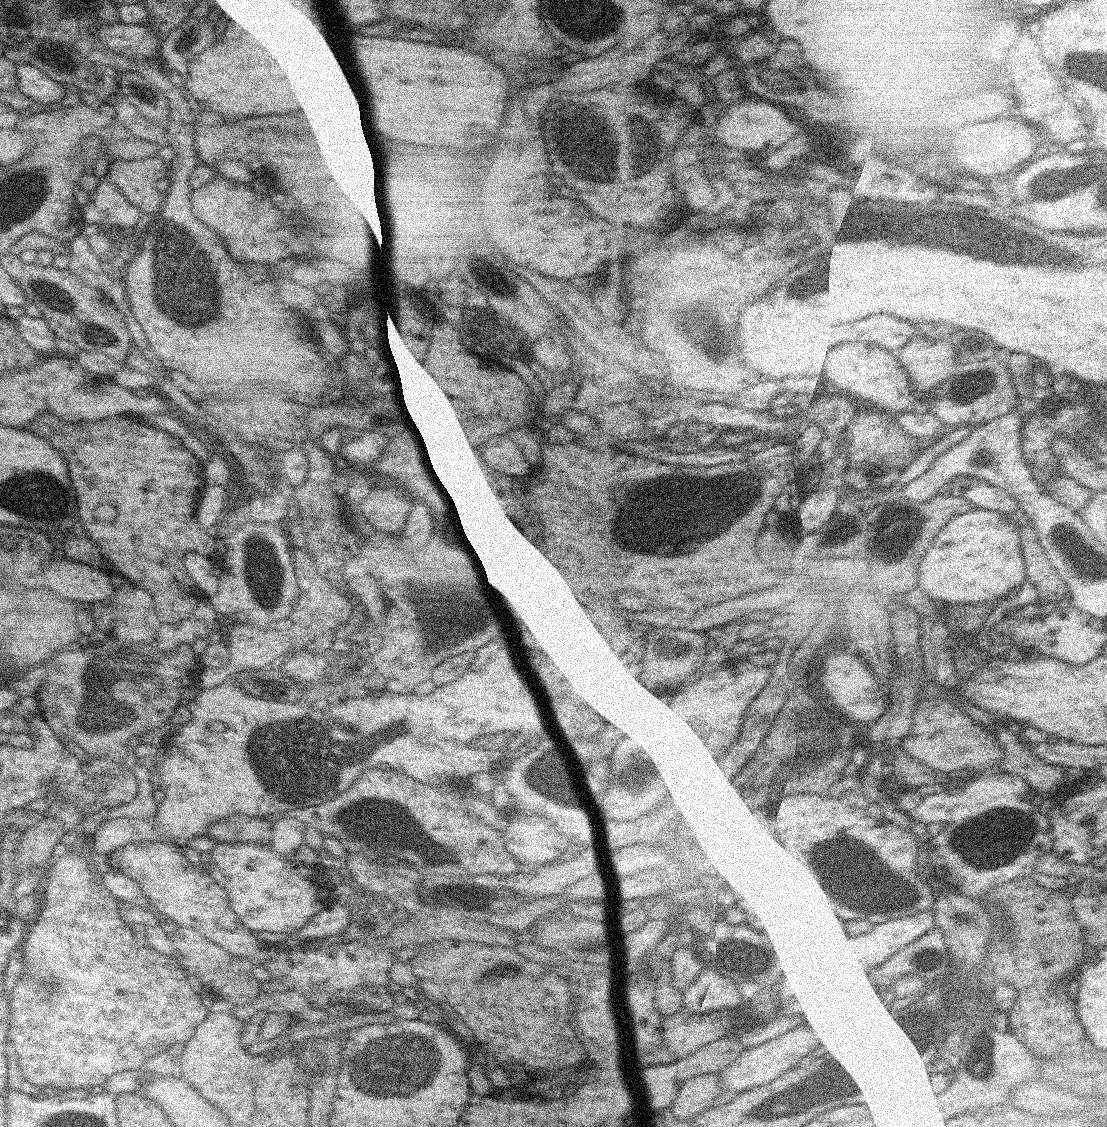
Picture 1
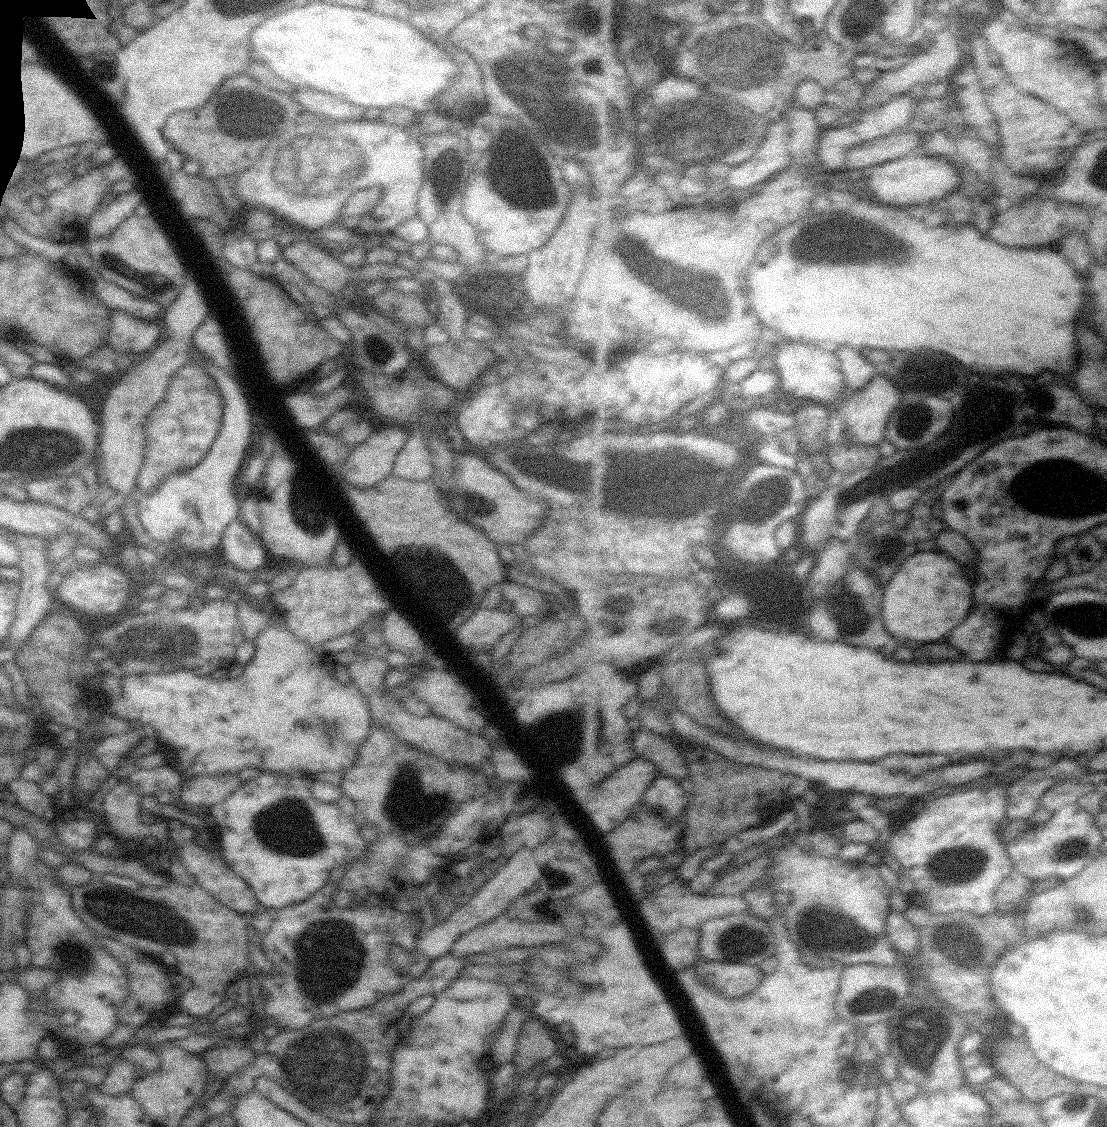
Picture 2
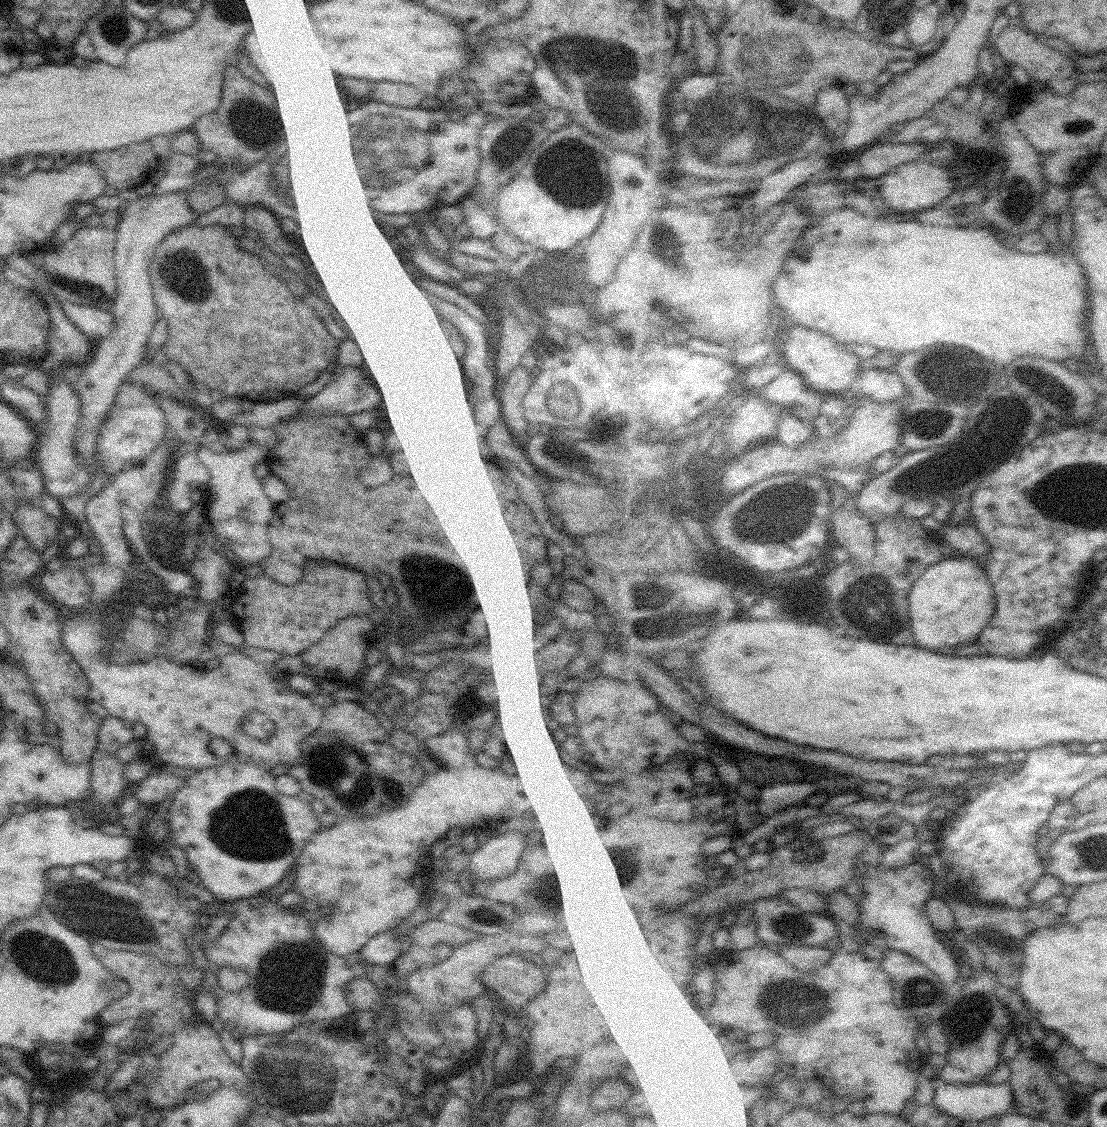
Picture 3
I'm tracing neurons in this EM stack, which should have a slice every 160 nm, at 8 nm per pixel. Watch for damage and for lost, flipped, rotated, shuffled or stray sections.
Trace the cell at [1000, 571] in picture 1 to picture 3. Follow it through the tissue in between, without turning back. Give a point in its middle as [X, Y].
[953, 602]

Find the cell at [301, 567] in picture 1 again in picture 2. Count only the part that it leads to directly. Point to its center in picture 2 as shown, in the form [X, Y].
[323, 606]

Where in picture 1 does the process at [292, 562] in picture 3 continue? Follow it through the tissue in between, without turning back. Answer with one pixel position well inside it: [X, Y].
[422, 623]

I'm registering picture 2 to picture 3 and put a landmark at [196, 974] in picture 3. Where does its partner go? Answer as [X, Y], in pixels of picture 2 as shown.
[230, 975]

